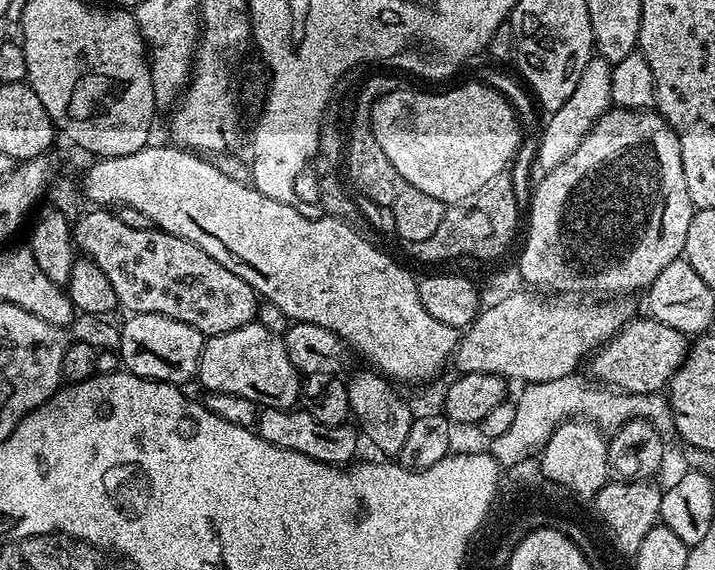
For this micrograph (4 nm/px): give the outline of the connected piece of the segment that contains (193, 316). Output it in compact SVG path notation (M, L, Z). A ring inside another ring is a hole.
M92 210L74 224L74 244L80 248L85 257L96 263L98 270L106 274L110 286L114 286L117 305L125 308L125 313L162 314L166 318L174 318L178 322L186 322L186 326L194 326L204 337L226 334L230 330L238 330L242 326L253 323L257 319L258 297L256 291L234 270L226 270L222 262L214 262L206 250L194 246L194 242L178 238L169 232L162 232L153 226L134 230L134 226L126 226L117 216L108 210Z

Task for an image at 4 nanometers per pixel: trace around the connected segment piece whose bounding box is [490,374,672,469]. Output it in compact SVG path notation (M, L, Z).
M580 374L554 378L550 382L524 384L520 397L515 397L516 406L514 422L507 427L506 434L493 439L490 451L496 463L510 469L515 463L524 459L539 457L544 451L550 434L565 420L579 418L595 424L601 430L621 428L627 420L649 420L657 428L664 430L669 427L672 409L665 397L660 394L634 396L617 394L607 386L601 386L591 379L583 380Z

